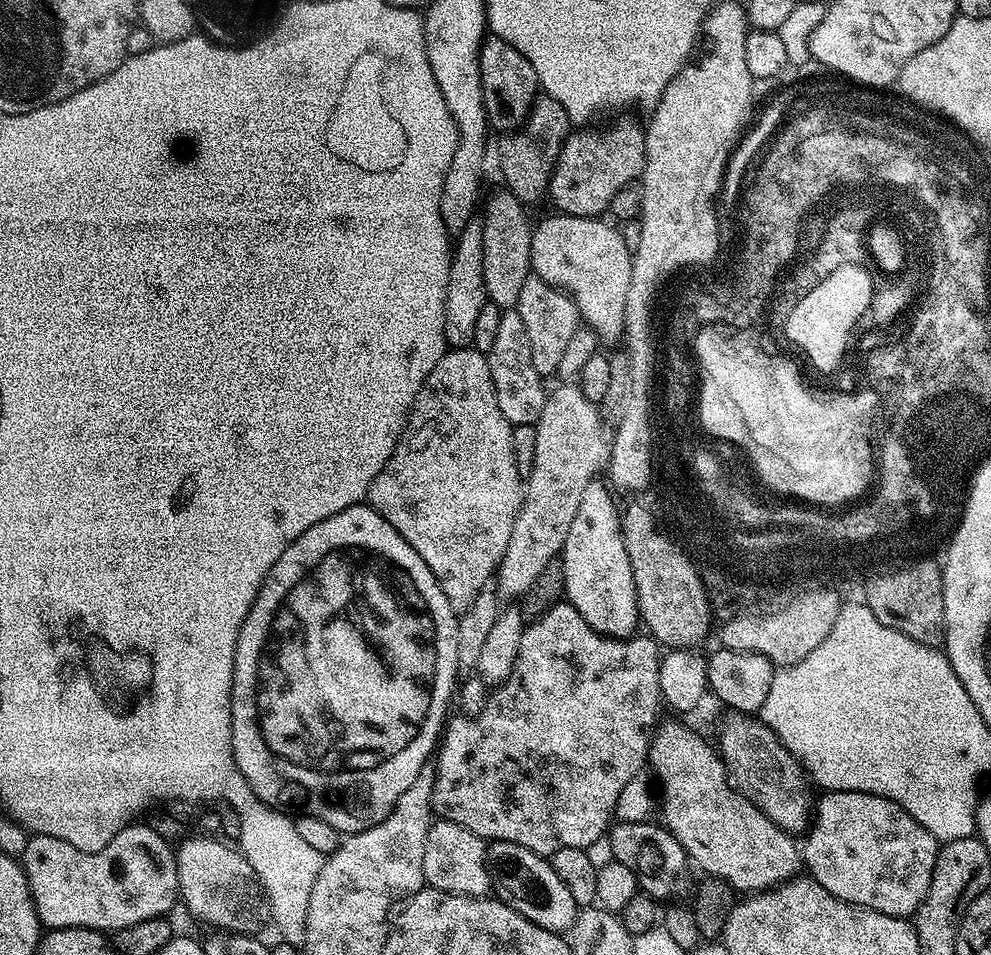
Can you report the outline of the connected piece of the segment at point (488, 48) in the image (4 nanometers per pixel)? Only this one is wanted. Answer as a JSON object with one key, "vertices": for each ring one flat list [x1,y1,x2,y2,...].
{"vertices":[[491,34,485,35,484,40,480,43,478,66,480,67,480,81,482,82,482,102,488,115,489,125,495,131,497,128,497,133,500,134,516,131,523,126,524,119,528,117,532,109,532,103,535,102,541,91,538,74,534,74,534,66,530,66,530,62,526,62,526,58,522,58,522,54,518,54,518,50,514,50,514,46,510,46,510,42,502,42,502,38]]}

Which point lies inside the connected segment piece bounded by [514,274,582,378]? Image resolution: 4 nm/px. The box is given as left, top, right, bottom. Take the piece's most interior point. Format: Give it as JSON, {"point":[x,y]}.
{"point":[550,315]}

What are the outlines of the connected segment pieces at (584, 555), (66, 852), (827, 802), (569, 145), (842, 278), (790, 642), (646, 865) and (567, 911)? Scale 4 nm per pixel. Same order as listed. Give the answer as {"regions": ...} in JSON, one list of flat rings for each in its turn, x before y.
{"regions":[[[597,478,586,486,586,494,582,494,582,502,578,502,578,514,574,514,570,534,566,534,562,553,564,596,595,632,613,636,616,640,627,640,641,623,638,594,634,574,630,570,630,554,626,554,624,532,620,528,622,512,619,507,616,509,608,493,609,485,602,481]],[[133,822,127,824,102,850,83,852,62,838,29,835,26,850,18,857,28,879,32,901,41,925,53,928,96,928,105,934,118,928,134,926,134,922,146,922,146,918,167,917,168,911,178,904,176,887,176,856,174,848,163,840,151,823]],[[829,792,823,793,824,797,817,799,814,804,814,815,810,821,810,827,802,840,802,864,806,869,807,875,813,880,818,881,826,890,830,890,830,894,834,894,834,898,844,900,847,904,857,904,863,908,874,910,878,914,886,914,887,916,898,916,901,918,911,917,918,910,918,906,926,898,926,890,930,890,930,878,934,870,934,862,936,855,940,853,940,844,934,838,934,834,930,834,930,830,926,830,918,822,914,822,914,818,910,818,910,814,906,810,898,807,894,801,887,800,881,796,875,796,869,792]],[[616,120,609,128,596,128,593,132,584,131,588,130,573,131,565,138,556,165,552,167,547,199,552,200,552,208,557,213,599,217,611,209,612,199,614,194,618,194,618,190,635,185,643,177,646,162,645,129,641,125,639,128,632,120]],[[840,265,822,282,812,287,783,317,784,336,820,372,832,372,844,360,848,339,860,319,869,315,873,304,874,285,865,265]],[[812,592,800,595,793,603,786,606,771,617,764,620,753,620,745,614,723,621,719,625,719,647,738,650,739,652,757,652,771,660,773,665,788,668,792,664,802,662,810,650,814,650,830,634,834,622,838,618,839,610,836,608,836,596,832,592]],[[616,822,609,827,606,838,610,842,612,859,622,862,622,866,630,866,636,875,639,891,645,896,651,896,657,902,668,902,672,895,684,884,684,875,690,869,688,855,682,850,678,838,669,834,667,828,659,823]],[[494,840,487,845,487,869,495,899,522,914,522,918,534,922,534,926,561,934,567,934,570,926,574,926,577,904,545,857,526,850,526,846]]]}

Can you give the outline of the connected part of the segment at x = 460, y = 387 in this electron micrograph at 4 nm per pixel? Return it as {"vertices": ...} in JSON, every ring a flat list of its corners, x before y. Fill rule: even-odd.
{"vertices":[[473,347,445,351,438,366,434,366,434,370,430,370,428,377,422,382,412,408,408,412,408,420,404,423,404,433,394,446,394,454,390,454,386,466,382,466,382,470,374,478,366,497,372,509,382,514,382,518,386,518,386,522,390,522,390,526,394,526,394,530,398,530,398,534,402,534,402,538,406,538,406,542,410,542,410,546,418,550,422,562,430,566,430,574,434,574,438,586,442,586,442,594,446,594,452,607,457,610,467,608,469,602,495,577,496,567,500,564,502,554,506,554,506,542,510,542,510,530,514,530,514,522,518,518,520,499,524,496,524,489,520,471,514,462,512,429,513,425,509,424,506,418,502,418,502,410,498,410,498,394,494,394,494,382,490,378,487,355,477,352]]}

